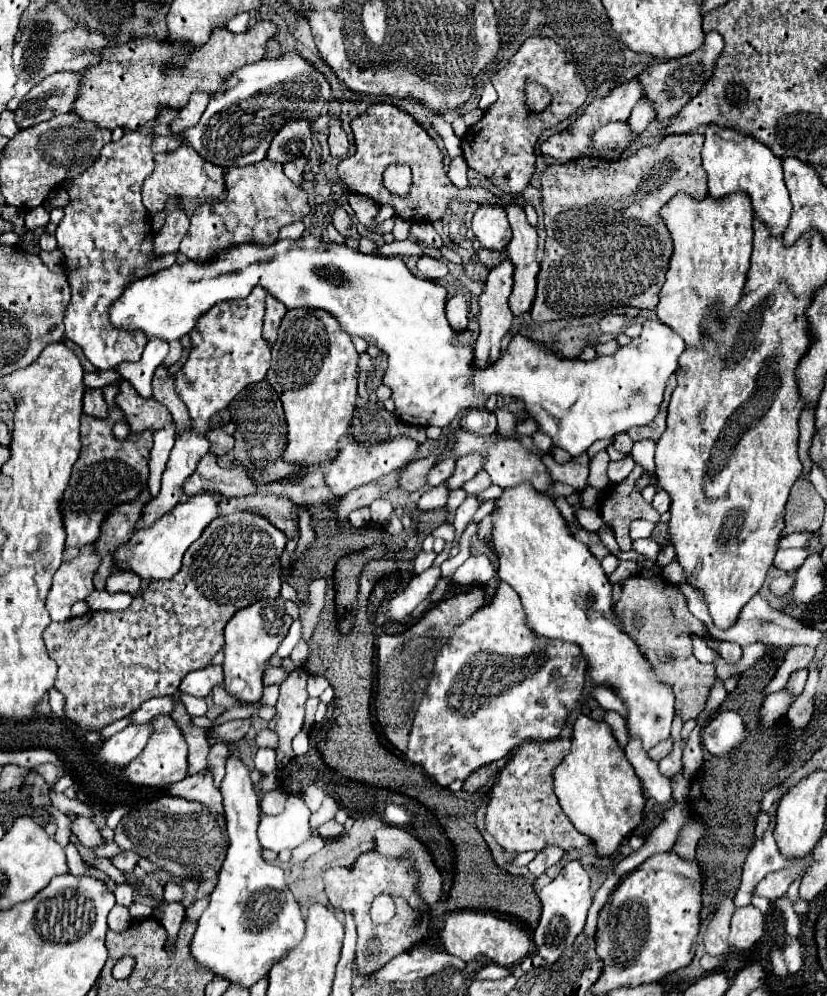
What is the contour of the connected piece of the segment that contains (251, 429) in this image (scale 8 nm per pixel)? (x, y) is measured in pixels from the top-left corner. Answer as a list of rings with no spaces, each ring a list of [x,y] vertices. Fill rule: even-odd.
[[[262,380],[254,386],[244,388],[236,398],[242,400],[234,400],[230,404],[230,414],[232,414],[232,422],[236,424],[236,446],[218,458],[220,466],[242,466],[250,472],[252,480],[260,482],[260,484],[270,484],[270,482],[278,482],[278,480],[290,480],[290,478],[300,478],[306,474],[304,466],[298,464],[290,464],[284,460],[284,448],[286,448],[286,420],[284,420],[284,412],[282,412],[282,402],[278,398],[278,394],[274,392],[274,388]]]

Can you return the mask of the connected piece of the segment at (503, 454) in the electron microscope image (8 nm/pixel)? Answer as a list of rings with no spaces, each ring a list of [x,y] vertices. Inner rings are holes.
[[[454,430],[450,436],[456,438],[454,450],[446,450],[446,452],[438,454],[438,458],[442,458],[442,460],[446,460],[446,458],[458,460],[460,456],[466,456],[466,454],[478,450],[478,452],[482,452],[486,456],[484,470],[490,474],[492,484],[498,484],[500,488],[510,488],[510,486],[518,486],[522,482],[530,482],[540,492],[552,490],[554,480],[550,478],[550,474],[548,474],[544,462],[540,460],[540,456],[528,452],[518,440],[498,440],[498,442],[492,442],[492,436],[474,436],[474,434],[464,432],[464,430]]]

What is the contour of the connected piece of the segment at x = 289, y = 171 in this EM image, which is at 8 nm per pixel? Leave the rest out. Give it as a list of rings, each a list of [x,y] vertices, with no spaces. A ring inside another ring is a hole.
[[[300,158],[300,160],[292,160],[292,162],[286,162],[284,164],[284,174],[296,184],[300,186],[302,184],[302,172],[304,172],[304,166],[308,164],[308,158]]]

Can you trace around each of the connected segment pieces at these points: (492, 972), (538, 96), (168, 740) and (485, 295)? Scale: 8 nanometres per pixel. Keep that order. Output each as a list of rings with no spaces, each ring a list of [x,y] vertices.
[[[488,964],[484,966],[482,970],[476,972],[476,980],[484,980],[484,978],[504,978],[512,972],[512,968],[504,968],[504,966],[498,966],[498,964]]]
[[[528,82],[524,86],[524,92],[526,92],[526,108],[530,112],[544,112],[548,106],[550,106],[550,94],[544,86],[536,84],[536,82]]]
[[[156,716],[152,720],[154,732],[142,750],[142,754],[132,760],[132,764],[126,766],[126,770],[120,774],[120,778],[140,784],[140,786],[152,786],[152,788],[162,788],[174,782],[180,782],[188,776],[188,744],[176,726],[176,722],[170,716]]]
[[[506,260],[502,264],[498,264],[496,268],[492,268],[490,274],[488,274],[484,292],[478,298],[478,304],[480,304],[480,312],[478,312],[480,332],[478,332],[476,346],[474,346],[474,356],[476,356],[476,362],[474,364],[478,368],[490,366],[500,356],[500,342],[508,334],[508,330],[512,326],[514,316],[512,316],[512,310],[508,308],[508,296],[512,292],[512,272],[514,272],[514,266],[512,266],[510,260]]]

